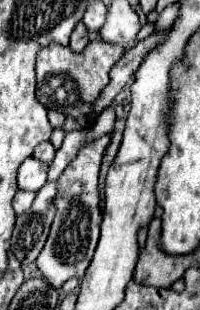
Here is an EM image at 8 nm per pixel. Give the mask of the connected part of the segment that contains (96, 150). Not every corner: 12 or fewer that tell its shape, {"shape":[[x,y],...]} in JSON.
{"shape":[[111,133],[87,141],[57,179],[39,271],[81,279],[103,211],[99,169]]}

